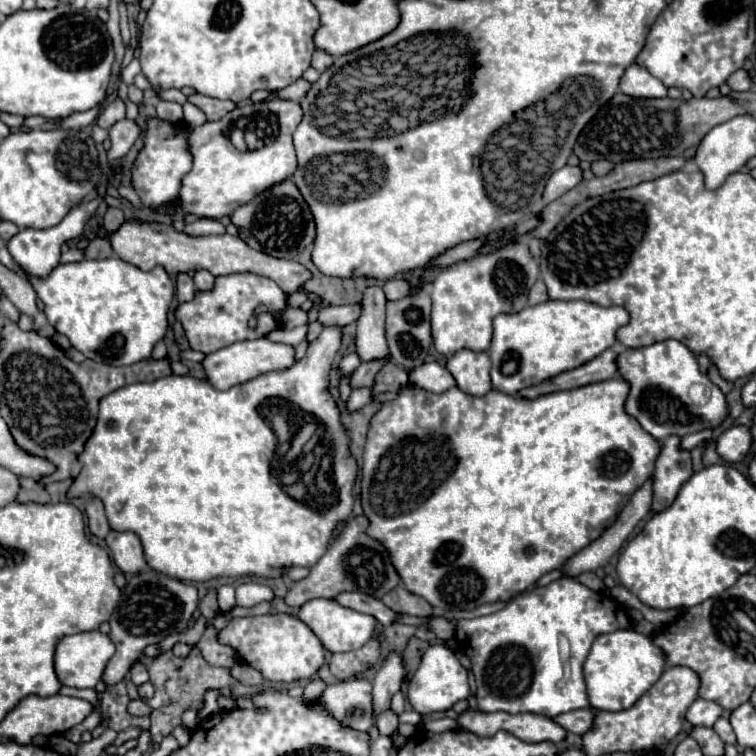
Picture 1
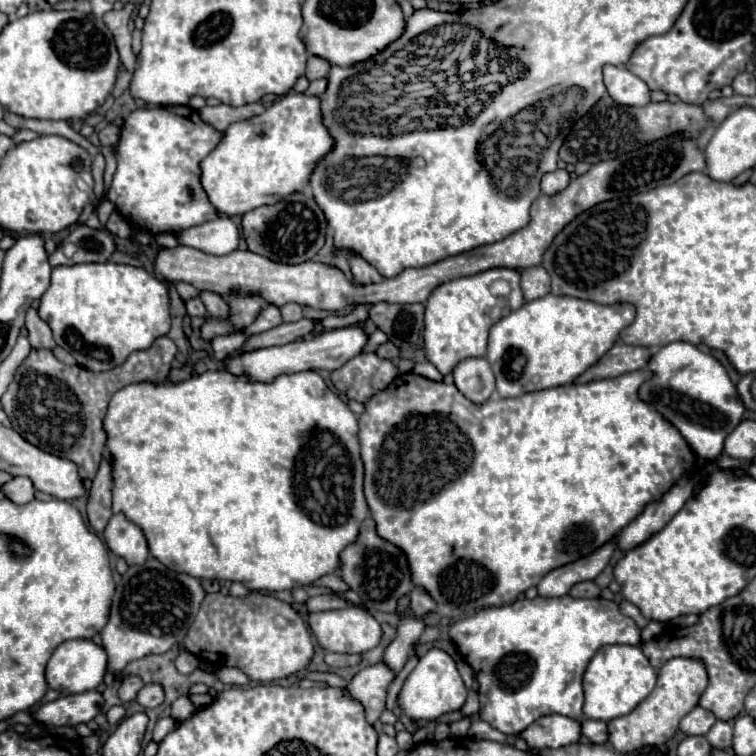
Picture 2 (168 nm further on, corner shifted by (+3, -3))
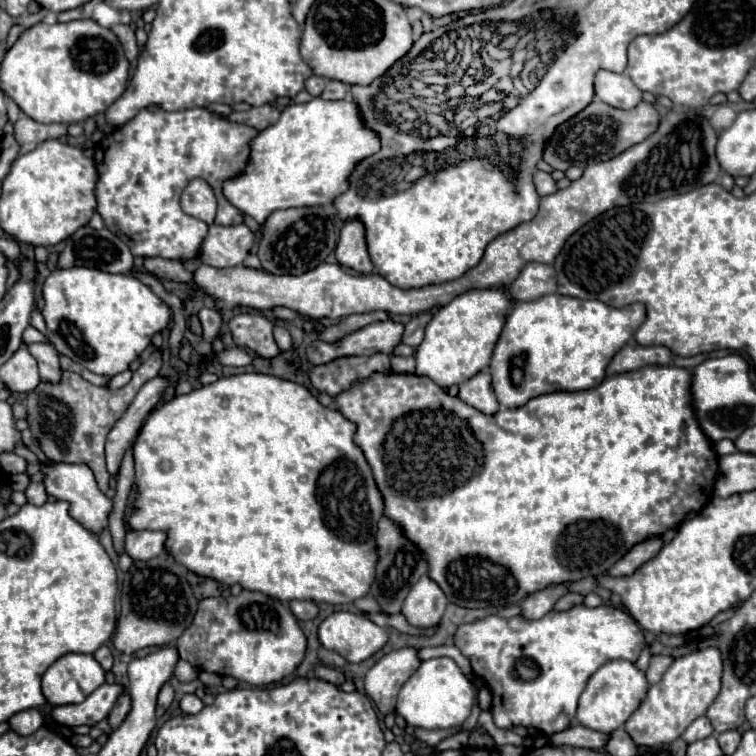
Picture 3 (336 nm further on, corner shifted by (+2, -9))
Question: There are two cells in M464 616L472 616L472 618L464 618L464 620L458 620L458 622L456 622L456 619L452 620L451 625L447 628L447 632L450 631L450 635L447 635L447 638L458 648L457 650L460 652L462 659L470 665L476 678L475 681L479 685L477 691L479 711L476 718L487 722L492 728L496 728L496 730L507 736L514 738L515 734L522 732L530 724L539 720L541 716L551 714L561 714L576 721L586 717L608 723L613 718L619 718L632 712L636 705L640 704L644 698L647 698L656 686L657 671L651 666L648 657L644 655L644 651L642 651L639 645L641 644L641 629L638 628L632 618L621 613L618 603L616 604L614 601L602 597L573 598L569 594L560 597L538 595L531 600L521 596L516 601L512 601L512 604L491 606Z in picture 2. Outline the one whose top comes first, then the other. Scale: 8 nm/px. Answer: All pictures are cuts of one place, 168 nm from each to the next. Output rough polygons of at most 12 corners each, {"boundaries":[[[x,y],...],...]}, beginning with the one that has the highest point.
{"boundaries":[[[519,597],[452,620],[477,719],[510,737],[584,717],[601,646],[641,644],[598,598]],[[640,645],[601,646],[583,674],[584,717],[608,723],[649,696]]]}

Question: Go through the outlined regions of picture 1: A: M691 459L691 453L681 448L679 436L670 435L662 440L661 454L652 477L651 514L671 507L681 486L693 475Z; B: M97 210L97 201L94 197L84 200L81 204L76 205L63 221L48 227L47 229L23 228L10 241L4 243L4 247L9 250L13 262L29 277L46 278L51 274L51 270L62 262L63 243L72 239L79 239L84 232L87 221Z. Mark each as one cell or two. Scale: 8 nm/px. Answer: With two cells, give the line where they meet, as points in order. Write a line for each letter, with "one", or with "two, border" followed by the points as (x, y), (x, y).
A: one
B: one

